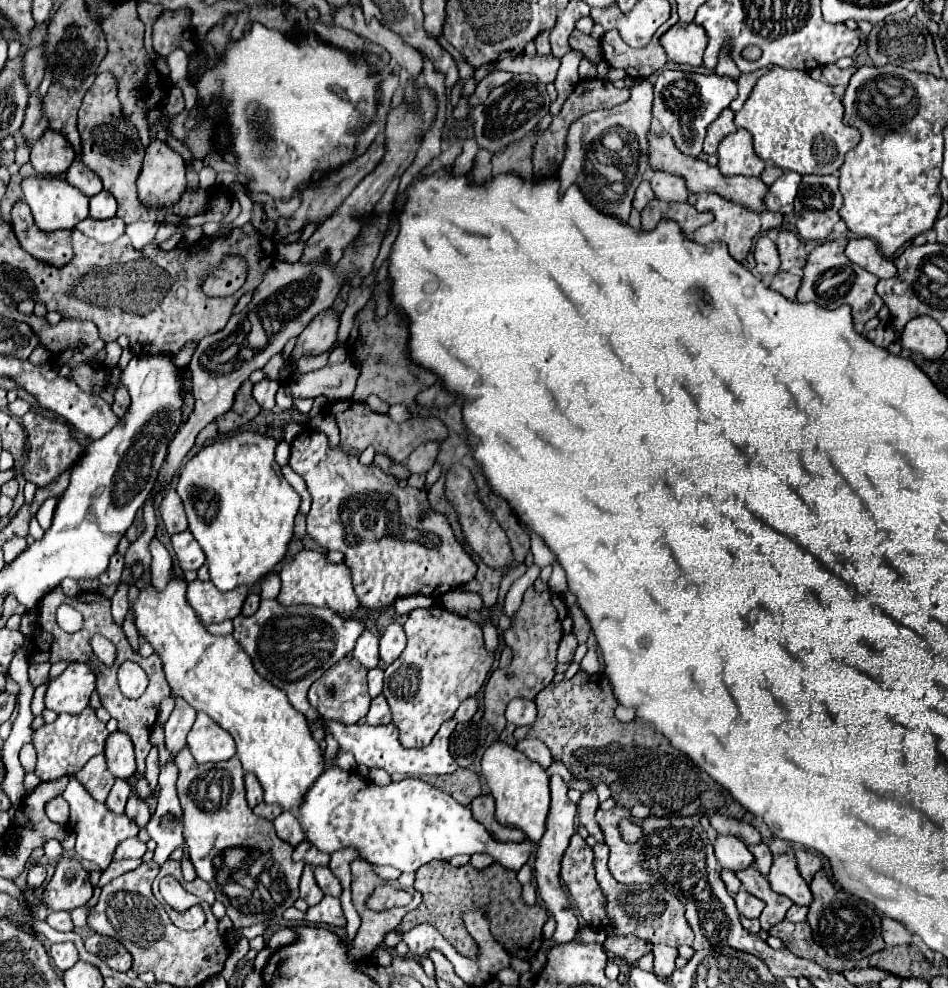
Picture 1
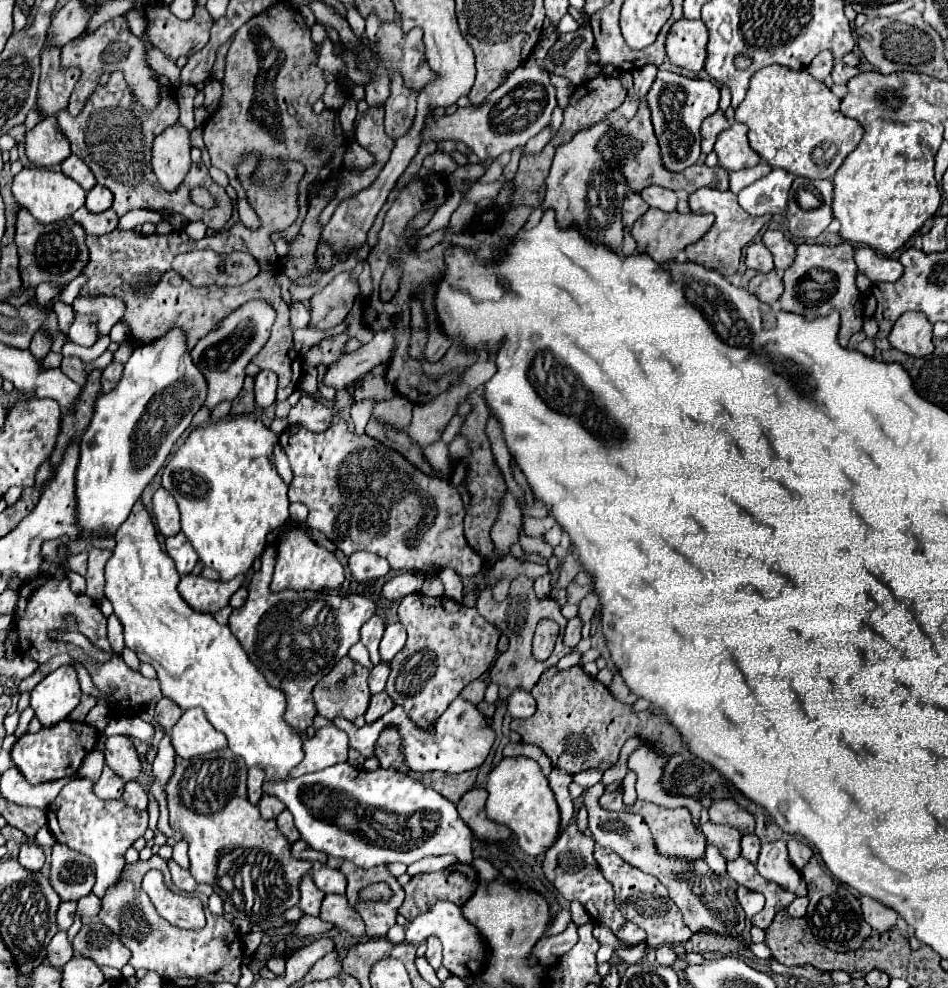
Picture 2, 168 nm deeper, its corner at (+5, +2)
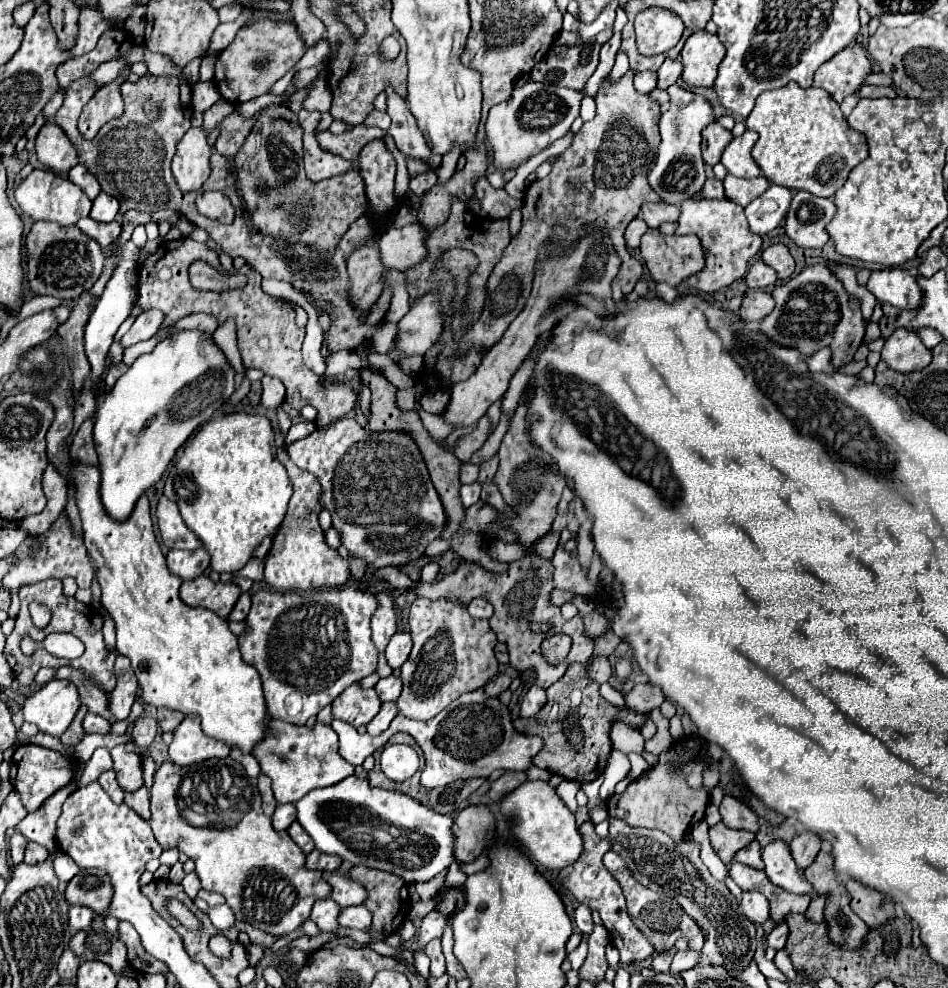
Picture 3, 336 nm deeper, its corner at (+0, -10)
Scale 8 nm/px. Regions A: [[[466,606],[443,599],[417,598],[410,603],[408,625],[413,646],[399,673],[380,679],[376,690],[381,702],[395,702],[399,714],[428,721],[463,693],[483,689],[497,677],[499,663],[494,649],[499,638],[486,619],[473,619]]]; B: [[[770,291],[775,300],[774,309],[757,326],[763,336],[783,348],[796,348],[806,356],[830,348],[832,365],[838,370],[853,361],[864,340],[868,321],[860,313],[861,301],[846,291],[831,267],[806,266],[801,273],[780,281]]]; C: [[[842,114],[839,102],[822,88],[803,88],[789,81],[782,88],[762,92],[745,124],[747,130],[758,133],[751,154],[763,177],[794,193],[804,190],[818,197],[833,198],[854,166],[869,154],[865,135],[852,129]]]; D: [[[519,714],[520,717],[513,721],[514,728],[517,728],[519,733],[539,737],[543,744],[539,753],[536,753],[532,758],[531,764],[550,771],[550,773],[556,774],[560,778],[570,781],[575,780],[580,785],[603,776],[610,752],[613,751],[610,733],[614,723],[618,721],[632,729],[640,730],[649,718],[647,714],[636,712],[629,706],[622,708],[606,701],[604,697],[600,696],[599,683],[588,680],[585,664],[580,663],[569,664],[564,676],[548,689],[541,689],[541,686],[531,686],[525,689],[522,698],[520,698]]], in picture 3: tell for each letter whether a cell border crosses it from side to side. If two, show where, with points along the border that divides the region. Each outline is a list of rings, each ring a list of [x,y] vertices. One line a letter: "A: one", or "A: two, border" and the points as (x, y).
A: two, border (399, 673), (398, 676), (402, 688), (395, 701)
B: one
C: one
D: two, border (545, 689), (546, 699), (539, 710), (528, 718), (519, 717)

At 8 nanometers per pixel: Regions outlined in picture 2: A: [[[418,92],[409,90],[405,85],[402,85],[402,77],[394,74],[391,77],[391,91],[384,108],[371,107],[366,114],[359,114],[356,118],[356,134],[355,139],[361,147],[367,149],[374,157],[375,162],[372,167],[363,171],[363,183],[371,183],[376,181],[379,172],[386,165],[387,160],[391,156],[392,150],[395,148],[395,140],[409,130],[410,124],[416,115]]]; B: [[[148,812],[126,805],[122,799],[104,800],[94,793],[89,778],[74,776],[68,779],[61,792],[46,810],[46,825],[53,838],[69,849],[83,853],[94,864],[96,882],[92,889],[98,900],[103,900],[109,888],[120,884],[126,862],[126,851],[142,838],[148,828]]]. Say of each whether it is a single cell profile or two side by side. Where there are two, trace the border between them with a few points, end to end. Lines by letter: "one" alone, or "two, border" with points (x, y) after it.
A: two, border (384, 108), (384, 130), (394, 140)
B: one

